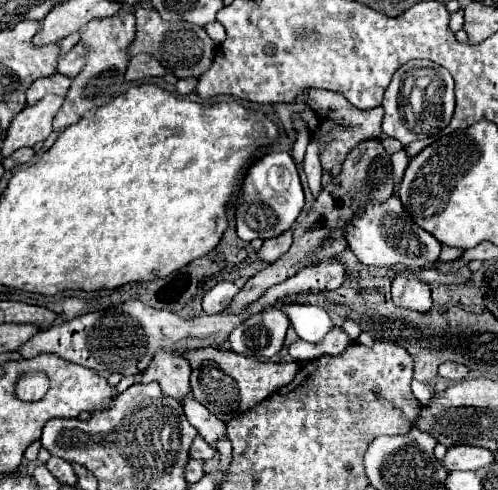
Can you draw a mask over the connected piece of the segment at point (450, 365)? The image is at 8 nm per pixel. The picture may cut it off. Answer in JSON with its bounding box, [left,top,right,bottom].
[438,362,468,380]

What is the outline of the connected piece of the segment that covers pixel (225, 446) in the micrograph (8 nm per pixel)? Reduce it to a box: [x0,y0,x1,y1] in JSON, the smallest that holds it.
[214,438,232,468]

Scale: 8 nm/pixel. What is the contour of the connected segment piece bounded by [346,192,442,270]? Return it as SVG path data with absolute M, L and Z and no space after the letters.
M396 192L384 204L366 204L366 208L362 208L358 214L360 216L354 218L352 228L348 228L346 238L348 238L350 250L356 254L356 258L362 264L366 264L366 266L398 266L398 268L418 270L418 268L434 266L438 262L442 244L432 234L422 230L418 224L410 226L410 230L408 230L404 218L402 218L402 214L406 214L406 212L404 212Z

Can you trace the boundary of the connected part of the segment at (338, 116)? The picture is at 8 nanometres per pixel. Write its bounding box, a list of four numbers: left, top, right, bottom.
[276,90,384,176]

